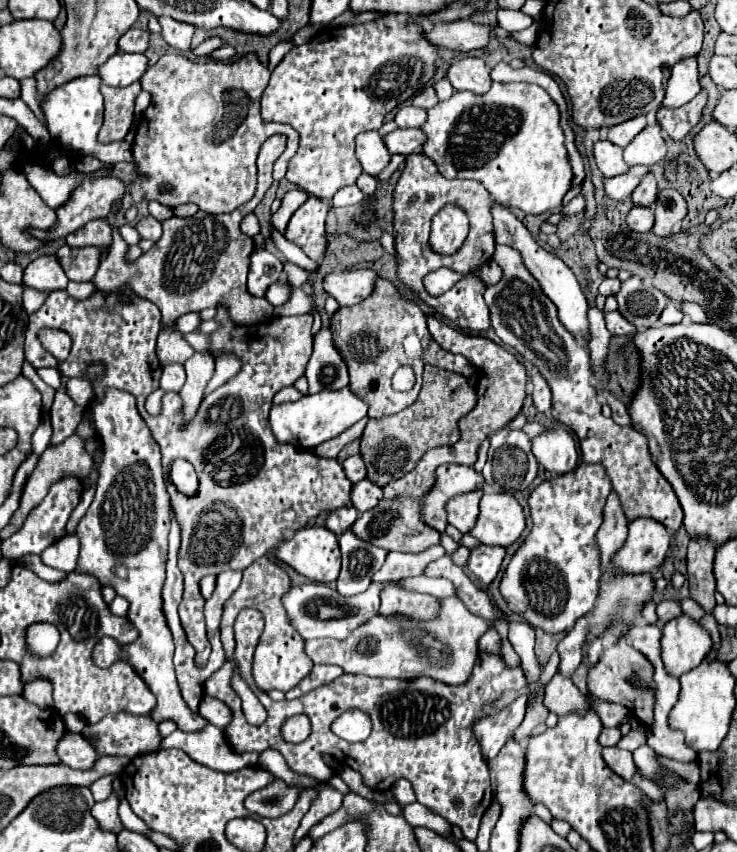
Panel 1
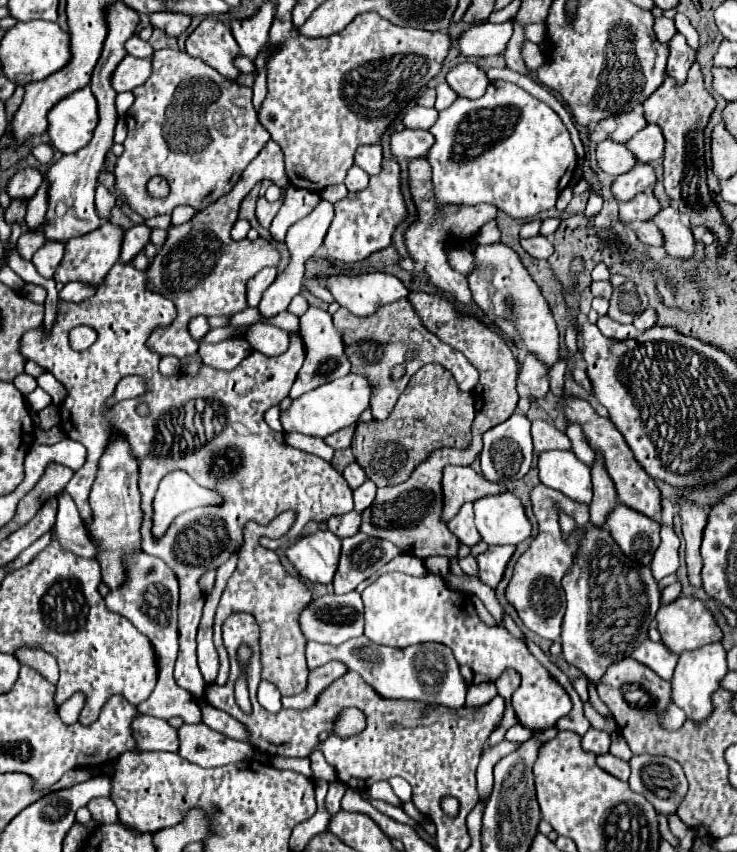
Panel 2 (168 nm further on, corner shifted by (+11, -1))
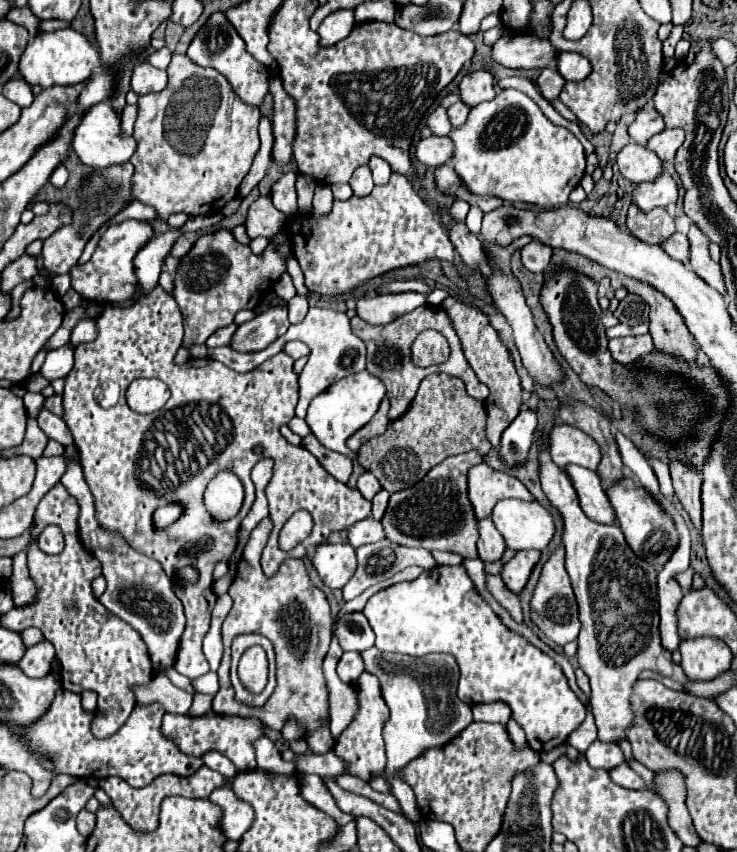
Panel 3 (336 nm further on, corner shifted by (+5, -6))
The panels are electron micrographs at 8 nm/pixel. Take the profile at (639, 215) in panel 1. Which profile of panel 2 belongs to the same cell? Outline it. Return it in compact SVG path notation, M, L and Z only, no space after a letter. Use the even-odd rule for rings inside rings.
M644 221L644 223L638 223L634 225L636 229L636 237L646 243L646 245L662 245L662 239L660 239L660 229L656 229L656 225L652 221Z

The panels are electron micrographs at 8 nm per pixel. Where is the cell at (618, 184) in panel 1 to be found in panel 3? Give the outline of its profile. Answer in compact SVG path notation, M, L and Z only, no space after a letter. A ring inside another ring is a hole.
M668 172L662 174L658 182L642 182L634 190L634 204L644 212L650 212L652 208L658 206L660 208L674 206L676 200L678 200L678 184Z

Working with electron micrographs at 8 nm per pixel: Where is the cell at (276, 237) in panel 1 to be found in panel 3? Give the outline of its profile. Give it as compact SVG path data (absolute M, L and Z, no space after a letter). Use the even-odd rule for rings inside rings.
M416 292L364 296L358 300L358 316L368 324L388 324L422 304L426 304L426 296Z

